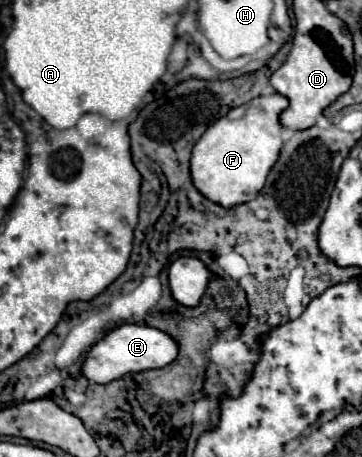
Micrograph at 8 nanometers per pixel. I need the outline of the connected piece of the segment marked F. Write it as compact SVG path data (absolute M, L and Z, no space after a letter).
M279 93L255 97L249 103L235 107L229 115L211 125L195 143L191 155L191 177L195 187L221 207L235 207L253 201L281 153L281 121L279 115L289 107L289 99Z

